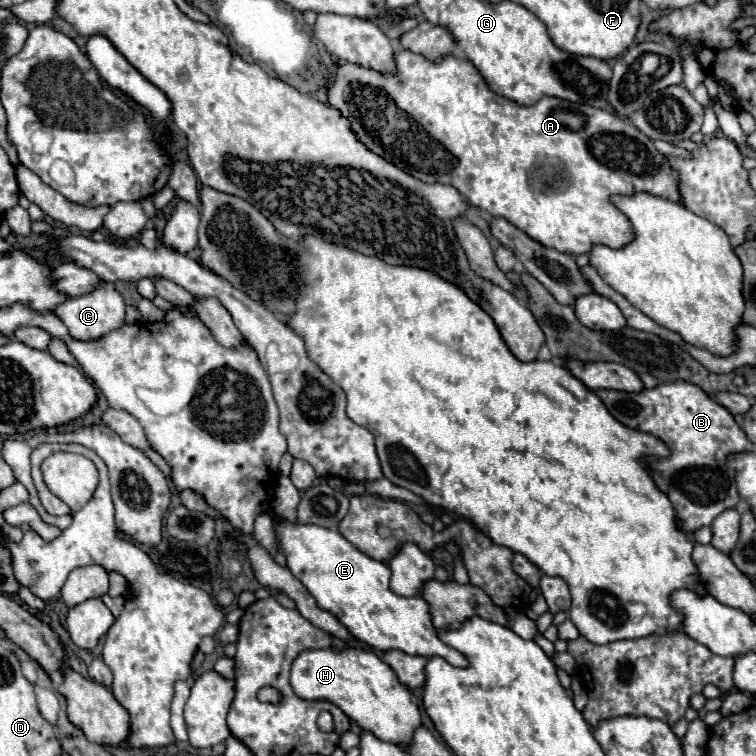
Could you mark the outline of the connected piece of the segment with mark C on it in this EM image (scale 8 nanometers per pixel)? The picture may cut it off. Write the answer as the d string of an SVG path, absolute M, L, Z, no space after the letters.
M101 282L97 288L93 288L83 296L67 298L59 306L55 306L53 312L63 320L63 324L67 324L71 336L75 336L77 340L95 340L103 332L111 332L111 328L119 328L119 324L125 322L123 296L115 290L111 282Z

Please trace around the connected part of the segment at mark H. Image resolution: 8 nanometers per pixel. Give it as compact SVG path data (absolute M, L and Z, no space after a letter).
M321 648L303 650L291 666L291 686L303 700L329 700L339 706L361 728L379 736L379 740L395 740L407 744L411 728L421 724L417 698L395 680L395 672L371 650L363 648Z

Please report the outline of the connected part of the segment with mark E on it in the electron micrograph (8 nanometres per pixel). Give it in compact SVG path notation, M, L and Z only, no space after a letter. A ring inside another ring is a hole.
M273 520L273 532L277 540L277 550L285 556L287 568L293 572L293 576L309 590L309 594L317 600L317 606L321 610L331 612L349 632L355 636L359 642L385 652L391 648L403 650L407 654L417 654L417 656L443 656L449 664L453 666L467 666L467 658L461 652L455 652L451 646L443 644L437 636L435 626L431 624L431 616L427 616L427 604L423 604L421 596L405 598L397 596L395 592L389 590L389 578L391 570L387 564L369 558L367 554L359 552L349 540L345 540L339 532L327 530L323 526L311 526L311 524L299 524L299 522L289 522L289 520Z

